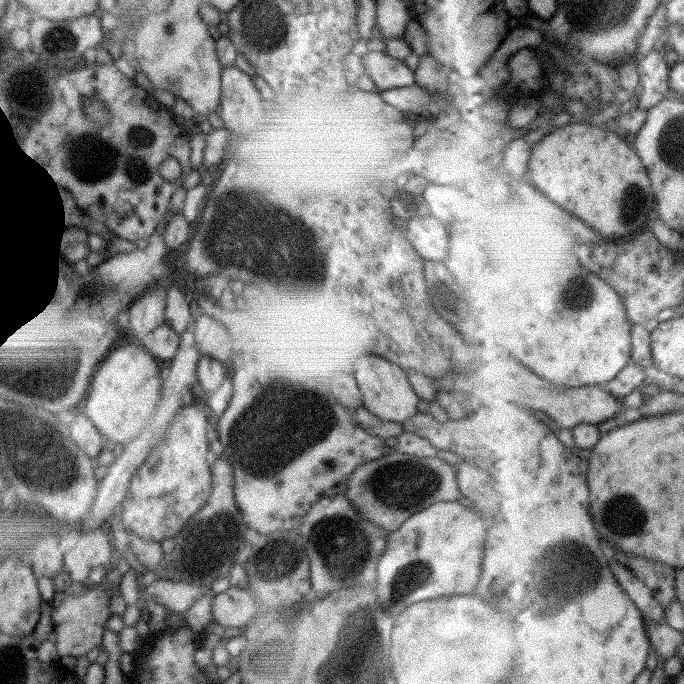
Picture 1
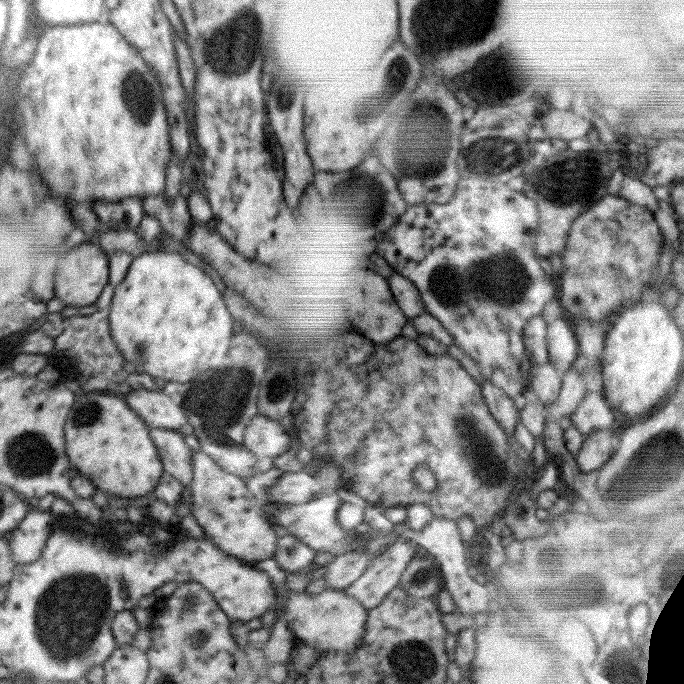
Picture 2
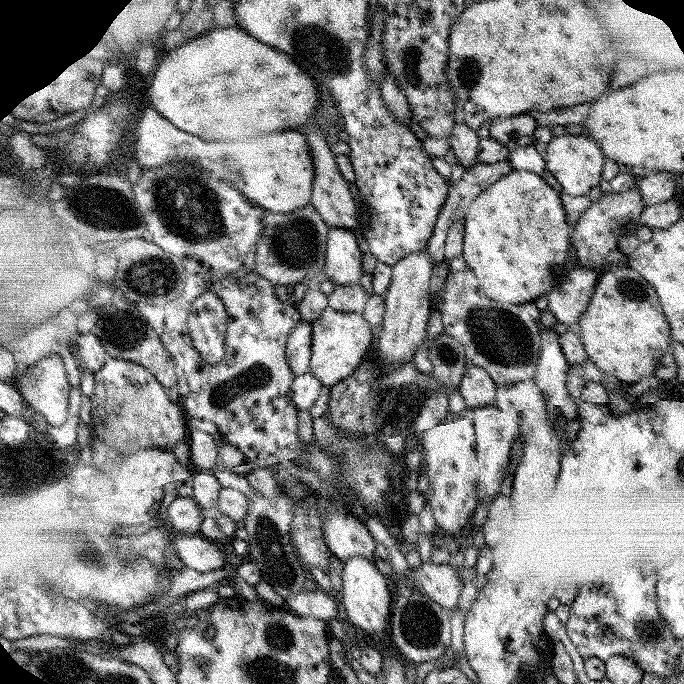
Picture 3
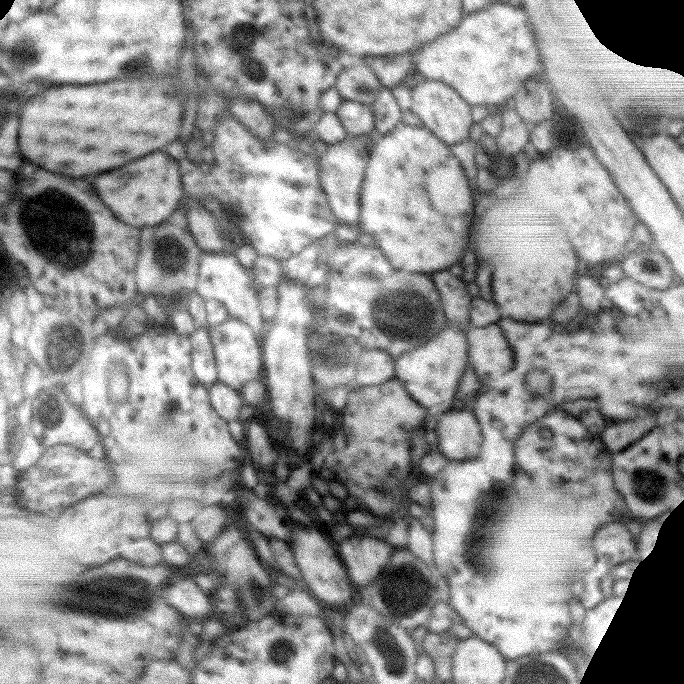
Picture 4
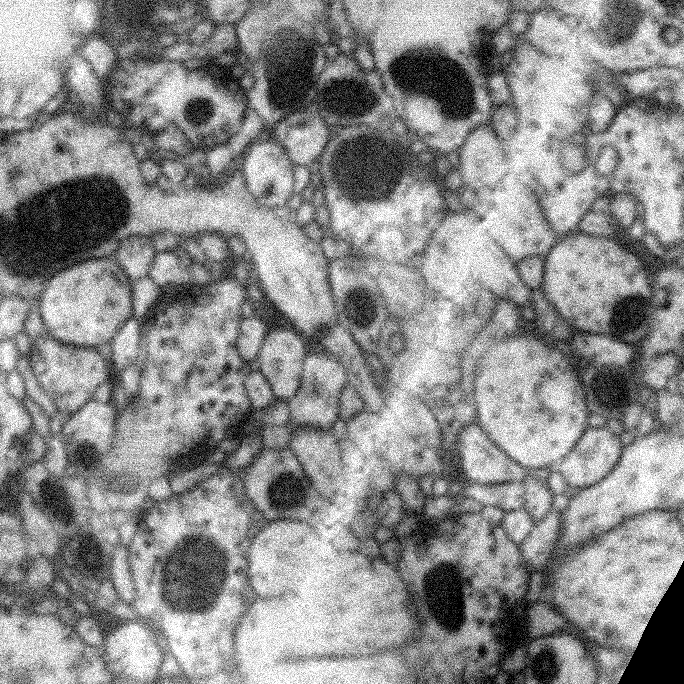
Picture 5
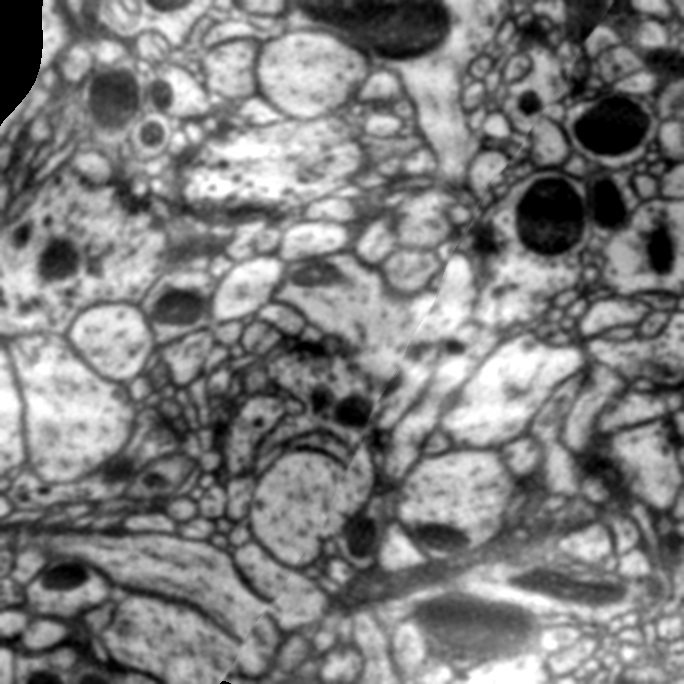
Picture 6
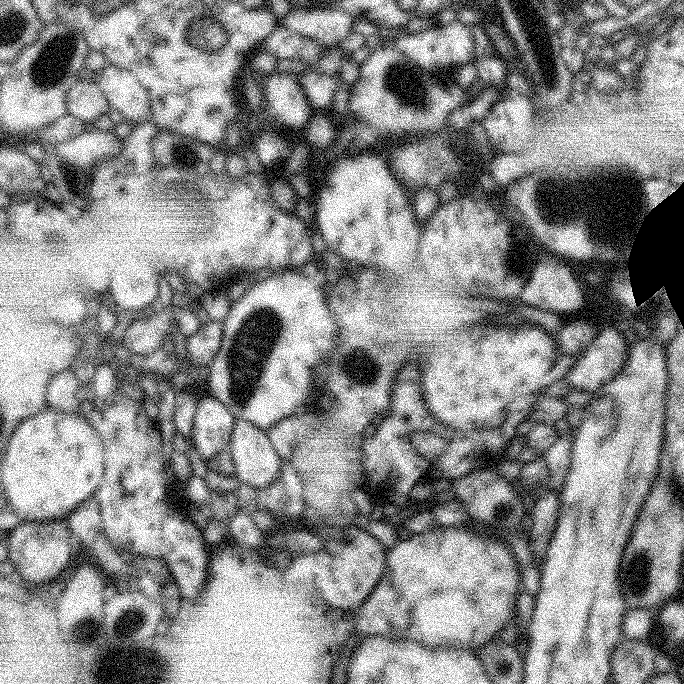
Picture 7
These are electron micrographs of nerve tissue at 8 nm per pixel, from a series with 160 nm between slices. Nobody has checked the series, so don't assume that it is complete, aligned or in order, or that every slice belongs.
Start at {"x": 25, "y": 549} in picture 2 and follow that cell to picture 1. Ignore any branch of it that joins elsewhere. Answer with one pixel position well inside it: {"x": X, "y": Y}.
{"x": 654, "y": 71}

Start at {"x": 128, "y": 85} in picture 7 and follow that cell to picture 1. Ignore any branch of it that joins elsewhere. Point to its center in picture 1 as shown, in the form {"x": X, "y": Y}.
{"x": 178, "y": 55}

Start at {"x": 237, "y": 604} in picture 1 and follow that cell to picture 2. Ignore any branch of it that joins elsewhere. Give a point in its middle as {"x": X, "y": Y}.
{"x": 565, "y": 126}

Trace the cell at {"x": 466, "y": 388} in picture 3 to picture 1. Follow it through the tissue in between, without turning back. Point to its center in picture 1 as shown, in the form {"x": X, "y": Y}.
{"x": 427, "y": 237}

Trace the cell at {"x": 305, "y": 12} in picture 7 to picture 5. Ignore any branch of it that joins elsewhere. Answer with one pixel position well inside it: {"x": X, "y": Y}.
{"x": 547, "y": 32}

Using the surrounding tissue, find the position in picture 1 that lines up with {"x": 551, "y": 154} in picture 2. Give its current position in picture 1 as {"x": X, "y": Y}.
{"x": 228, "y": 580}

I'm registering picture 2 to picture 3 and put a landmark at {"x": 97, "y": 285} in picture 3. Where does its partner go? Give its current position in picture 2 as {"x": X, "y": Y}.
{"x": 557, "y": 138}

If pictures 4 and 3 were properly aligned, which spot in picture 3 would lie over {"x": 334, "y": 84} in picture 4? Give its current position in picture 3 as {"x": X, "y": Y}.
{"x": 473, "y": 118}

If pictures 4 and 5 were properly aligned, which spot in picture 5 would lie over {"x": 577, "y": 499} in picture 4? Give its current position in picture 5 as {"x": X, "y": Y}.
{"x": 540, "y": 72}

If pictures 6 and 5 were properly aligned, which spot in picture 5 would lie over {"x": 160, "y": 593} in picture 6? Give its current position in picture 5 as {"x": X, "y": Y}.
{"x": 588, "y": 574}

